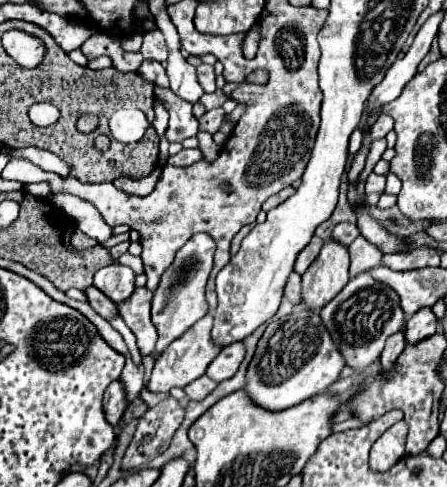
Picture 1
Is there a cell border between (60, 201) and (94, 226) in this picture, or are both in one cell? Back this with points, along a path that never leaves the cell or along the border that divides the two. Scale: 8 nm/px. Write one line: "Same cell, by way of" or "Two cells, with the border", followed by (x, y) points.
Same cell, by way of (90, 219)

